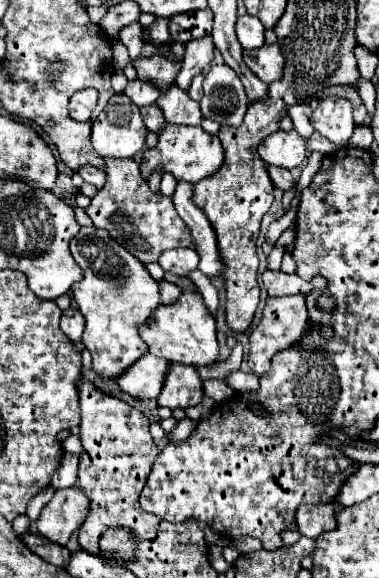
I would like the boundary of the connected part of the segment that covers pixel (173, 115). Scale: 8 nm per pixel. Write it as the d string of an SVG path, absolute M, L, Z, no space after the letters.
M171 86L167 94L161 94L157 106L163 108L167 122L191 126L199 126L201 122L201 104L191 100L185 90L179 90L179 86Z

